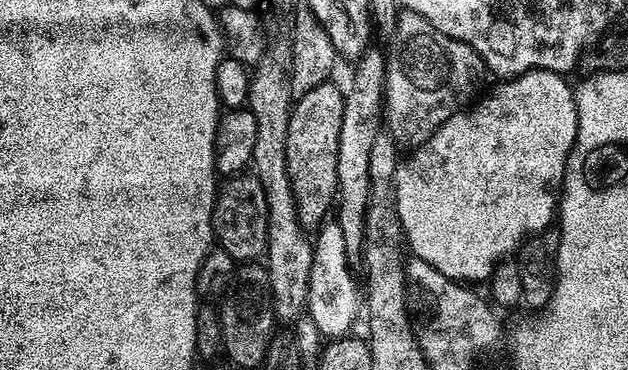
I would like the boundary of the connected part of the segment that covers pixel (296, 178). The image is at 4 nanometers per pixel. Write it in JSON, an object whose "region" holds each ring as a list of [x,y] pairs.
{"region":[[[325,82],[314,86],[306,94],[302,94],[291,106],[289,114],[289,130],[286,131],[286,164],[289,180],[292,183],[293,196],[296,199],[299,221],[304,226],[319,225],[322,217],[330,210],[336,191],[336,167],[338,166],[338,134],[342,130],[342,110],[345,93],[333,82]]]}

